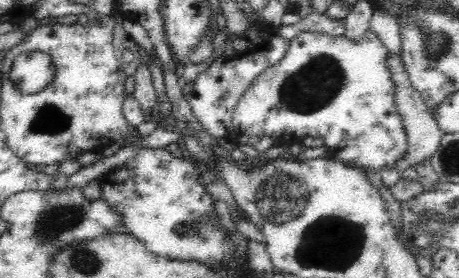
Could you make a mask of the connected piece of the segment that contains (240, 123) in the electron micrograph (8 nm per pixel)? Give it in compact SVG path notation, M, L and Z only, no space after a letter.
M370 28L357 42L343 36L299 31L289 40L289 48L281 61L257 76L237 102L227 140L249 144L259 153L273 146L297 144L307 136L319 137L328 148L330 157L346 162L349 167L366 167L379 172L384 166L395 167L397 160L405 158L408 144L403 121L395 109L395 85L385 65L387 54L387 48Z

